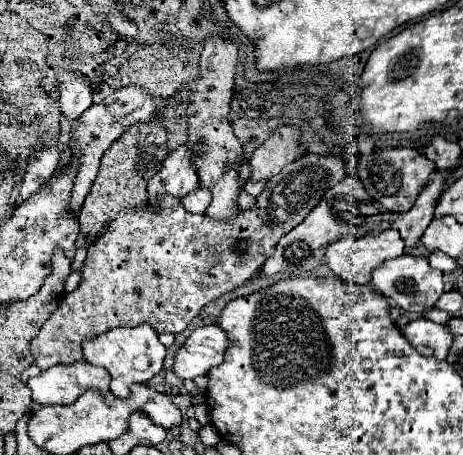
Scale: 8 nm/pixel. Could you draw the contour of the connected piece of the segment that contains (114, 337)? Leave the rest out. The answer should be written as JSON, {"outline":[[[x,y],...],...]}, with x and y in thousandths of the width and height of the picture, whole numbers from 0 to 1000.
{"outline":[[[322,712],[235,725],[227,738],[179,752],[179,774],[192,800],[218,804],[240,822],[240,862],[257,875],[274,875],[283,866],[283,844],[313,844],[317,835],[326,835],[352,809],[356,791],[356,760],[343,752],[339,730],[326,725]]]}

